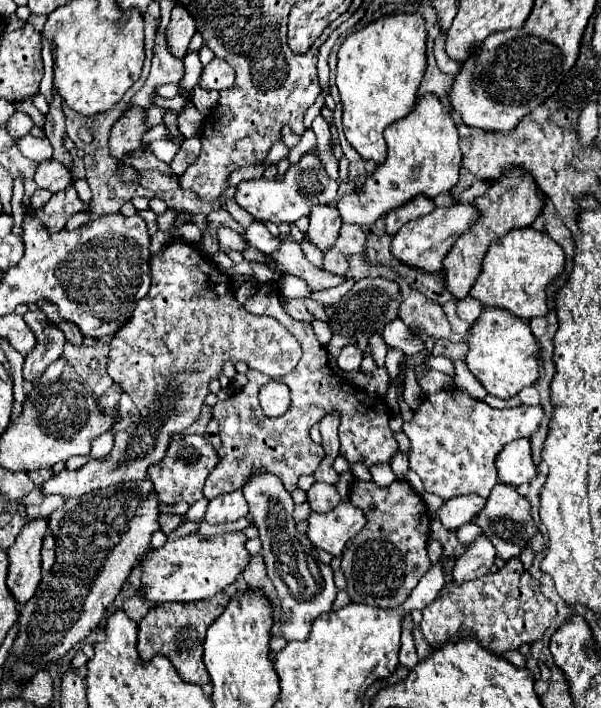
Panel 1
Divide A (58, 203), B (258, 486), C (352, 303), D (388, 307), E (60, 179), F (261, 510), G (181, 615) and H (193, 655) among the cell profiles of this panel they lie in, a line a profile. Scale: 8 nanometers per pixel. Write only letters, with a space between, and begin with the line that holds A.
A
B F
C D
E
G H

